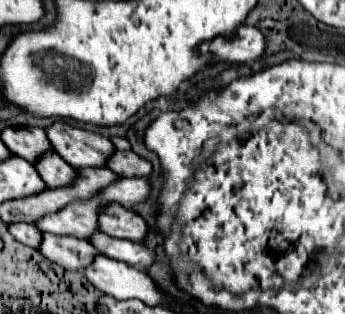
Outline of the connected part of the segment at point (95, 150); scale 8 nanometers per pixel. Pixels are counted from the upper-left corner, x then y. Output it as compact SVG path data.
M54 123L46 129L46 135L52 141L54 151L76 169L106 167L110 155L116 151L108 137L70 127L66 123Z

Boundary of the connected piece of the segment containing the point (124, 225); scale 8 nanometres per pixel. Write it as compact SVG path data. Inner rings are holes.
M108 207L108 211L100 215L100 231L118 239L142 241L148 233L148 225L138 213L130 209Z

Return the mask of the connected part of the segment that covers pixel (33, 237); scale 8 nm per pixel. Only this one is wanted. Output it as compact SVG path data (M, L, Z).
M12 223L10 227L10 233L24 245L28 247L40 247L42 243L42 231L36 227L36 225L28 225L28 223Z

